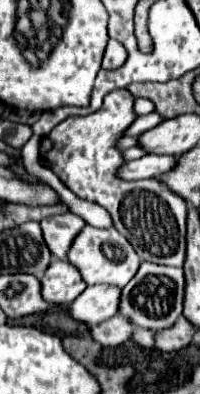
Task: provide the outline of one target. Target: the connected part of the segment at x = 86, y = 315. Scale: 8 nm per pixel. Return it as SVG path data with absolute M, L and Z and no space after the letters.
M93 285L87 287L73 303L69 303L69 315L85 323L87 327L93 327L113 315L117 315L117 305L119 305L119 287L109 287L109 285Z

